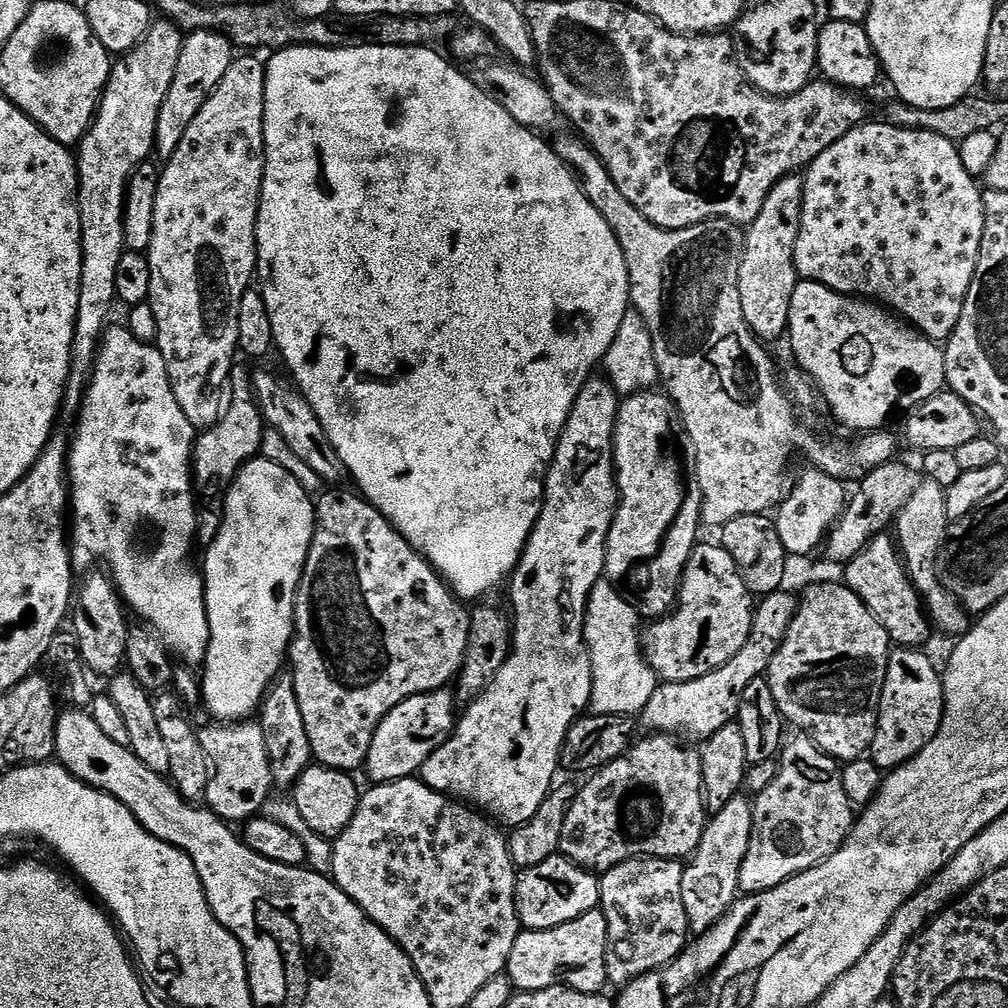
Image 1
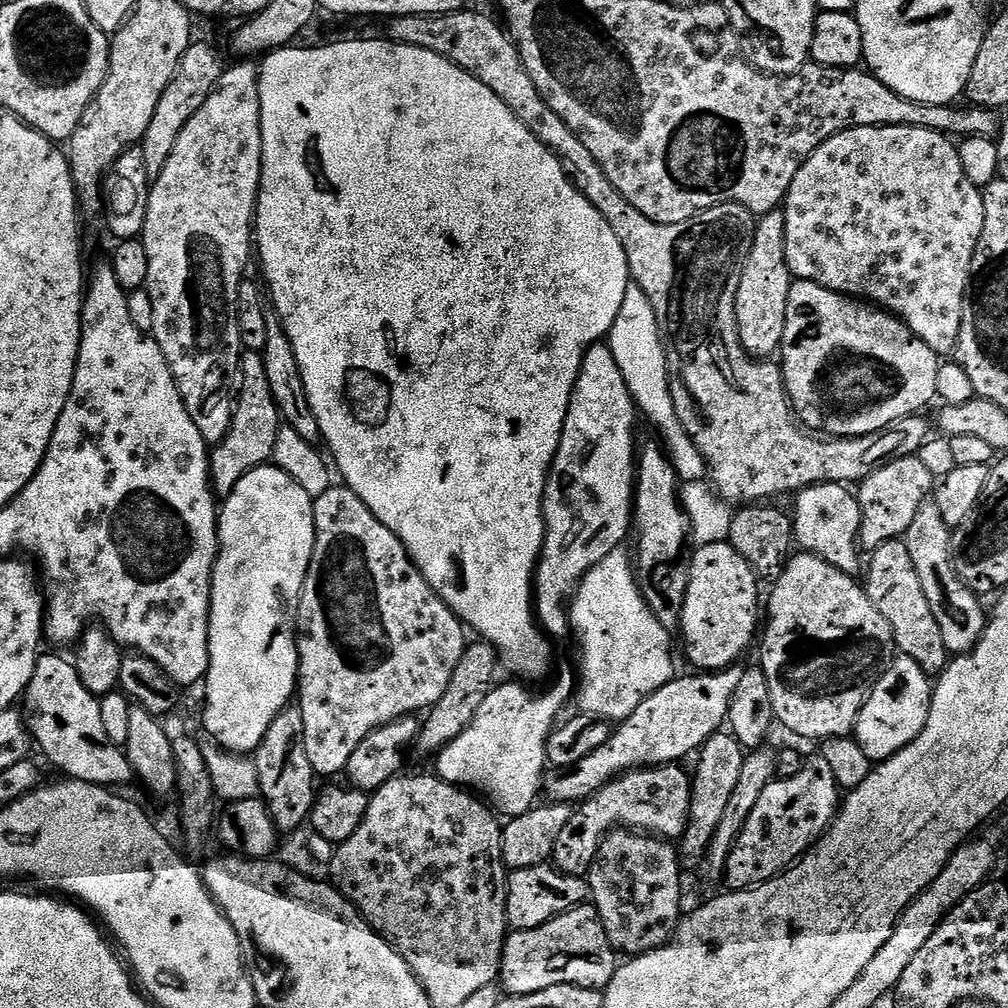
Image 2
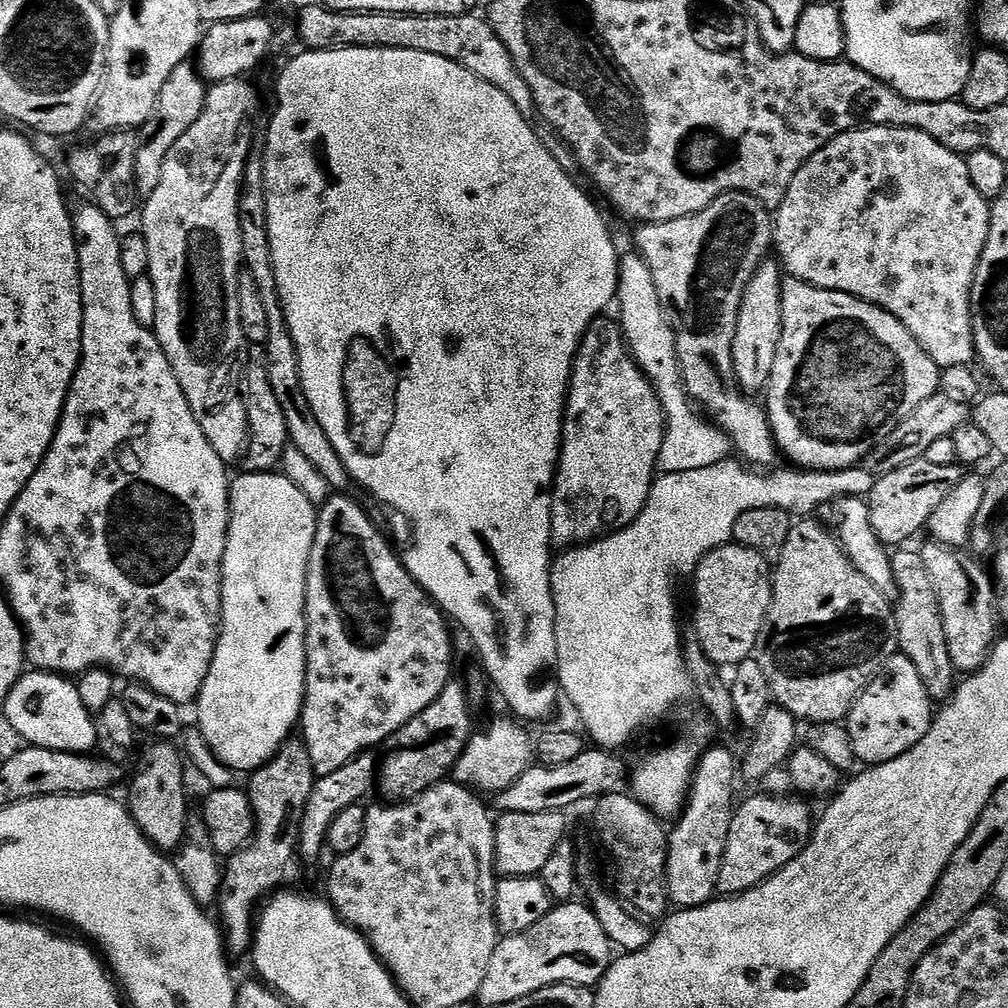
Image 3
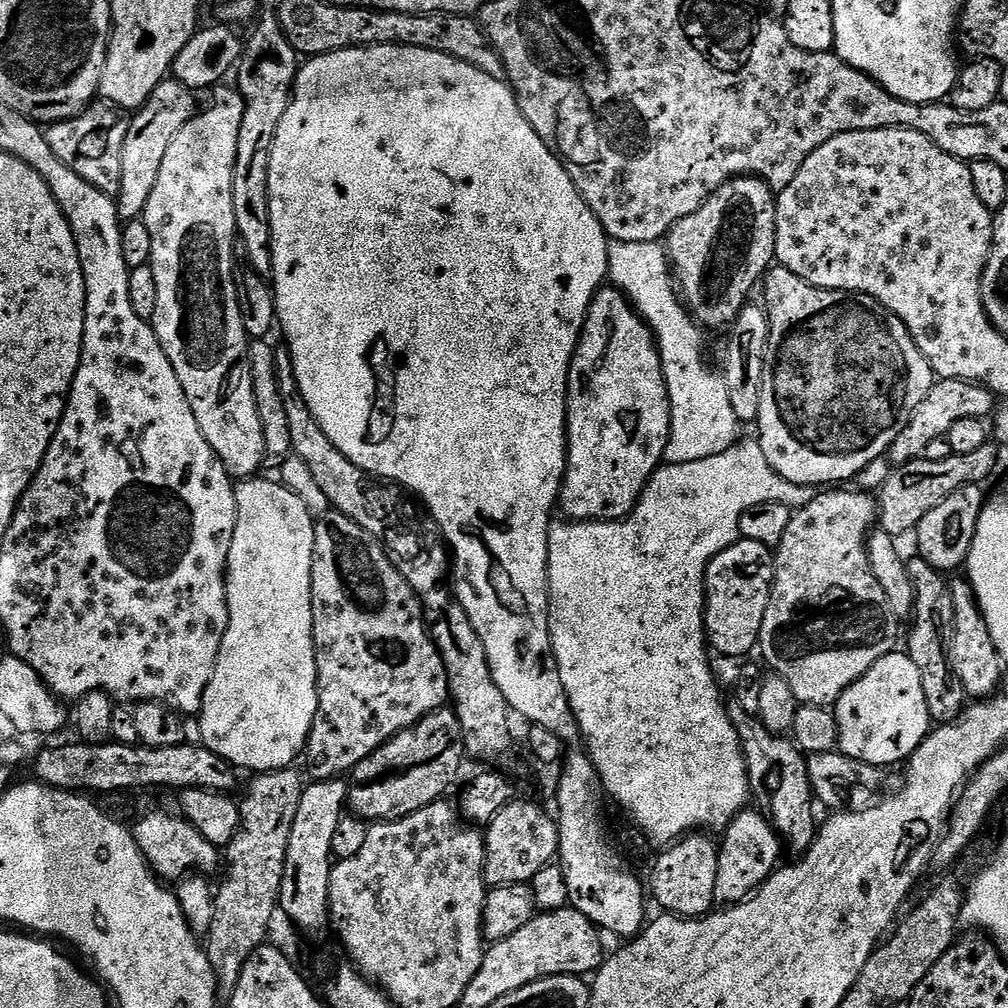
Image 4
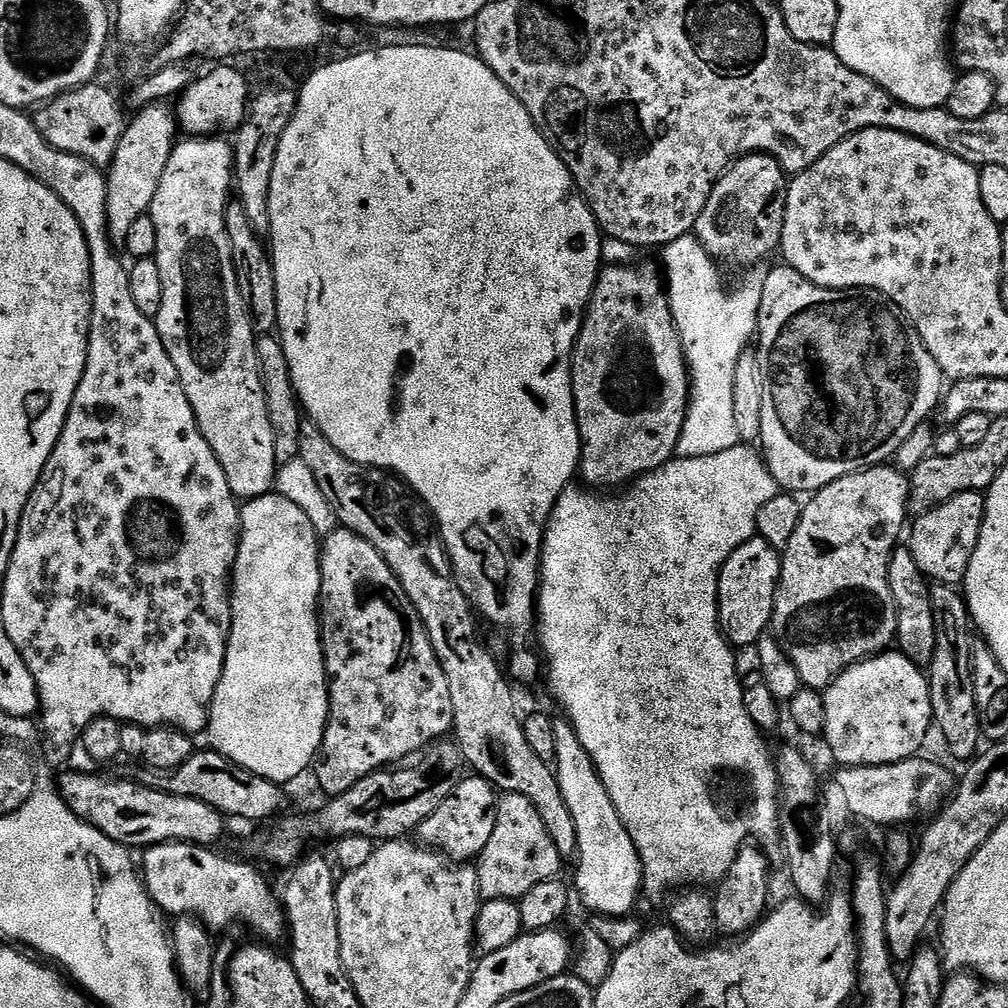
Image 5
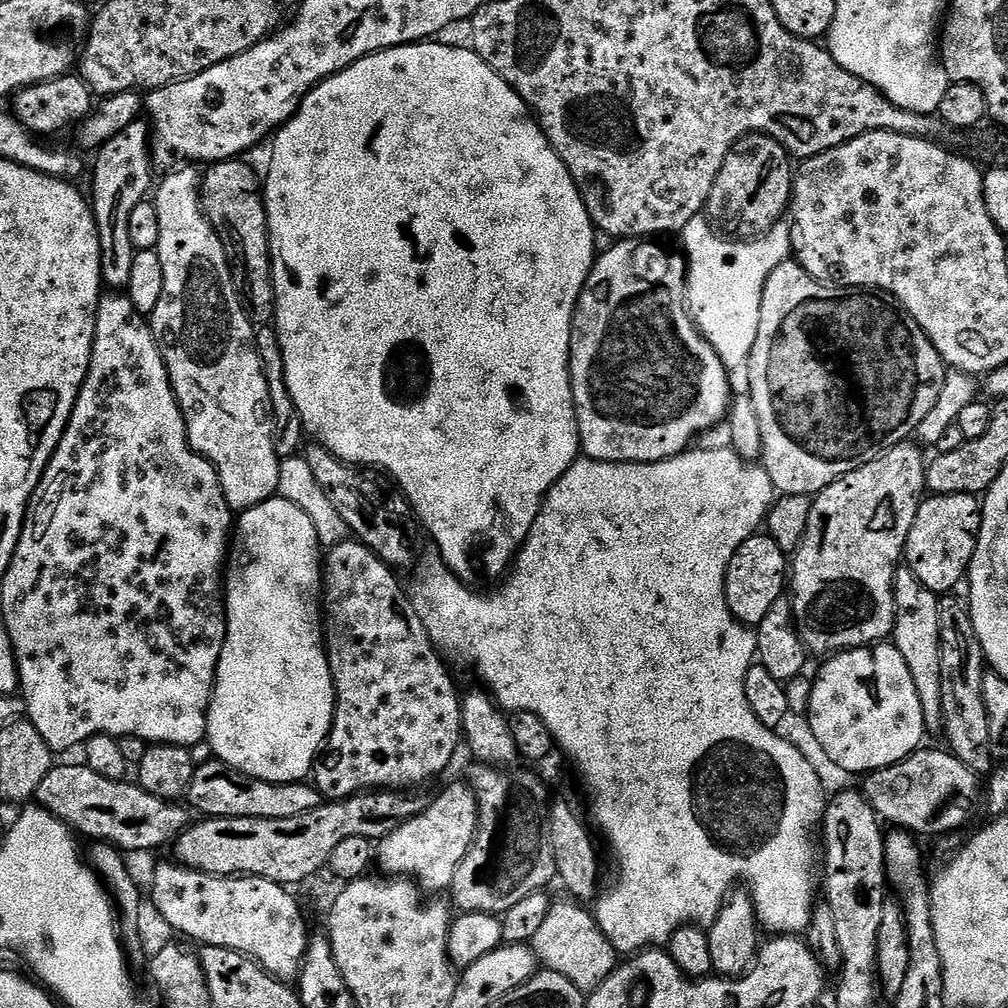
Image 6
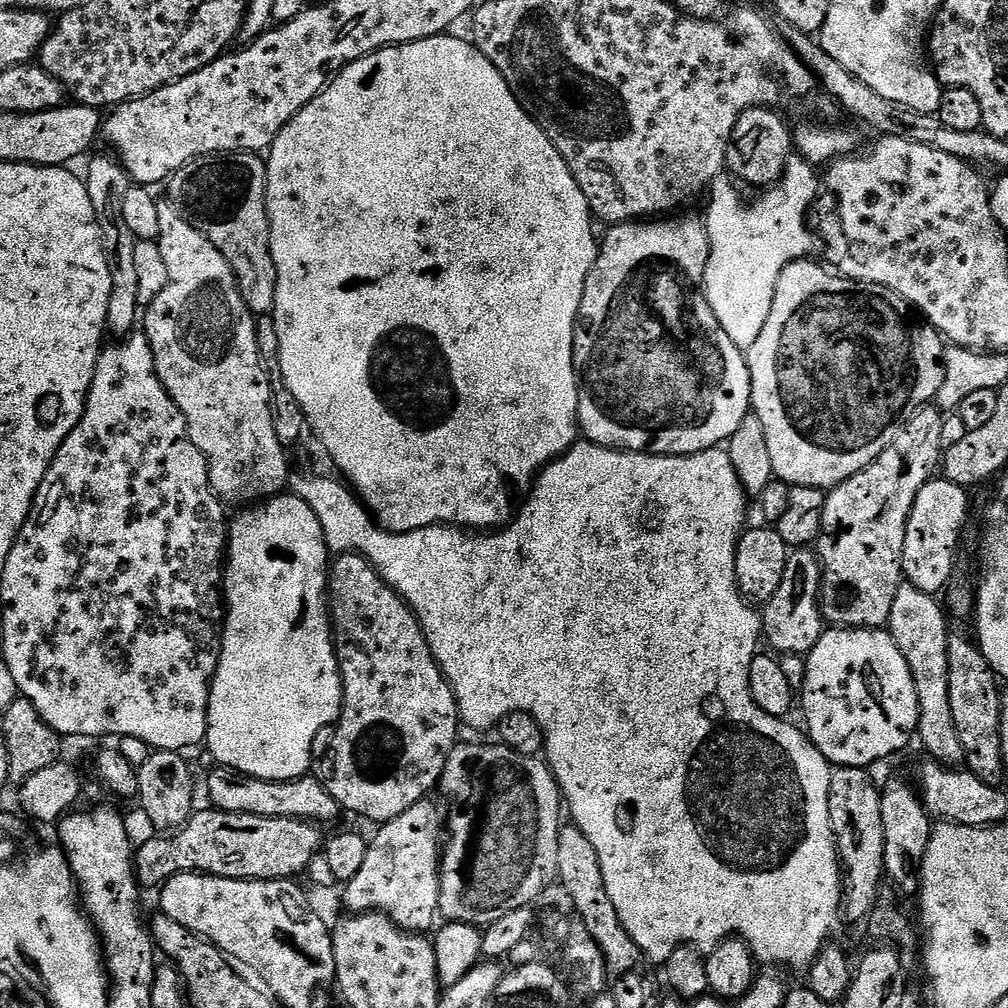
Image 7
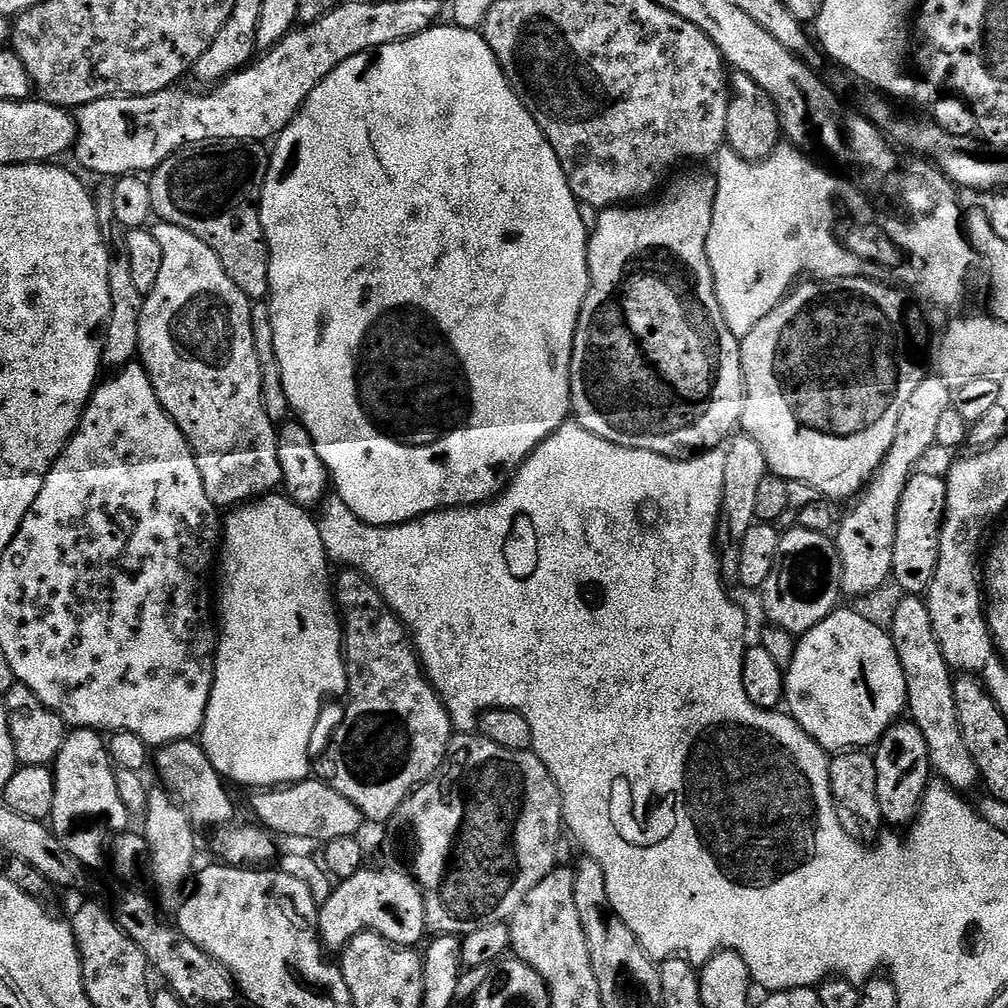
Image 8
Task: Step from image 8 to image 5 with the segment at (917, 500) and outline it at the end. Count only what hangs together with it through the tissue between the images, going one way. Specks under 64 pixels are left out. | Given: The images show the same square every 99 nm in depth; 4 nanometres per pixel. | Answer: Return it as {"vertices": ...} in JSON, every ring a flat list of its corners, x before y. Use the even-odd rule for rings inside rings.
{"vertices":[[963,492,950,498,945,504,921,512,915,517,910,547,918,570,929,581,937,584,963,585,970,566,970,558,978,546,978,538,984,521,985,497,979,492]]}

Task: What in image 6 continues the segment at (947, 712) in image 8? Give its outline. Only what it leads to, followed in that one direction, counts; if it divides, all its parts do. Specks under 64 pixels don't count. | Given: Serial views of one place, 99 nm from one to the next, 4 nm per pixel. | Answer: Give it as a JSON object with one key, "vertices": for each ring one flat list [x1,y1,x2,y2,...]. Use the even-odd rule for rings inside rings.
{"vertices":[[906,566,896,569,896,625,892,628,891,643,895,644,898,654,906,658,910,666,910,678,918,690,918,702,922,702,924,727,929,733,939,733,944,727,942,718,942,654,938,634,938,606,940,596,926,590,922,582]]}

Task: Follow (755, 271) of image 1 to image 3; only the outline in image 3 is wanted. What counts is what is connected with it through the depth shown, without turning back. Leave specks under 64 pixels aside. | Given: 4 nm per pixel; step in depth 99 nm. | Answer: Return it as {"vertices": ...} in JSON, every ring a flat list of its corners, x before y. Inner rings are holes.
{"vertices":[[766,258,760,263,742,294,732,353,736,383,745,394,763,393,770,382,774,358,778,354,778,342,782,342,782,286,785,279,781,265,775,259]]}

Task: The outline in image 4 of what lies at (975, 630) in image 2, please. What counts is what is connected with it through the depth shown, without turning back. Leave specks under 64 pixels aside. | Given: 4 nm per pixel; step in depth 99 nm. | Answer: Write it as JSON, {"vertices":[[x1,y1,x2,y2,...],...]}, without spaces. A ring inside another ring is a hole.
{"vertices":[[967,579,952,580,952,601,954,602,954,626,950,642,950,666,954,674,962,681,965,697,976,702,983,702,1001,691,1000,683,1004,680,1005,661,998,654,998,646,994,646,994,638,990,638,990,626,986,626,986,618,982,614,980,604,972,585]]}

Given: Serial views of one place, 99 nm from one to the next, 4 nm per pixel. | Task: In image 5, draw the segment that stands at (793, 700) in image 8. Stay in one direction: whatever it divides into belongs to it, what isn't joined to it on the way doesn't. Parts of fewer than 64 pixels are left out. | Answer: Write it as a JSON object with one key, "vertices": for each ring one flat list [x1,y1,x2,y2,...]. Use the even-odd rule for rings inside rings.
{"vertices":[[889,650,880,653,879,656,871,656,868,660,862,660,859,664,850,665,840,677,832,683,828,688,823,689,822,695,825,702,825,724,822,737,826,741,830,749,834,752,834,758,837,765,847,767,874,767,876,764,894,764,903,760,915,757,920,747,924,744,924,739,928,736,928,727,933,727,932,719,932,699,930,698,930,689,928,689,927,675,922,671,921,665,915,664,910,658,903,656,898,650]]}

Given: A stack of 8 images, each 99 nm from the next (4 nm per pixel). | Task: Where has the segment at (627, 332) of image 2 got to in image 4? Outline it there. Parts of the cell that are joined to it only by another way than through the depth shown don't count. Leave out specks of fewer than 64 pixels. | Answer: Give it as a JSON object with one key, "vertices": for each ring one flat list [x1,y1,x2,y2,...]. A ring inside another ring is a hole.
{"vertices":[[613,240,608,245,607,279,611,287,628,297,628,303,648,325,660,348,664,381,672,407,663,463,702,462,704,458,714,458,733,448,742,436,740,419,734,414,734,406,730,406,730,390,723,375,719,371,712,372,711,366,704,361,705,333,678,295,667,251,659,243]]}

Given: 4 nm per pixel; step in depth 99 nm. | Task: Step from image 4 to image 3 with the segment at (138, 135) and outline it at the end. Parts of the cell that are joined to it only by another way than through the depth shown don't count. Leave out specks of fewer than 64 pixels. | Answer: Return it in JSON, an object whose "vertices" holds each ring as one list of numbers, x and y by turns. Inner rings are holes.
{"vertices":[[192,62,180,64,170,73,170,78,166,78,151,118,138,132,134,166,136,167,136,191,141,197,146,198,158,187,166,154,170,154,170,150,174,150,174,142,178,142,178,138,182,138,182,134,186,134,186,130,190,130,190,126,198,122,198,117,206,106,208,90,209,85,200,77,200,69]]}

